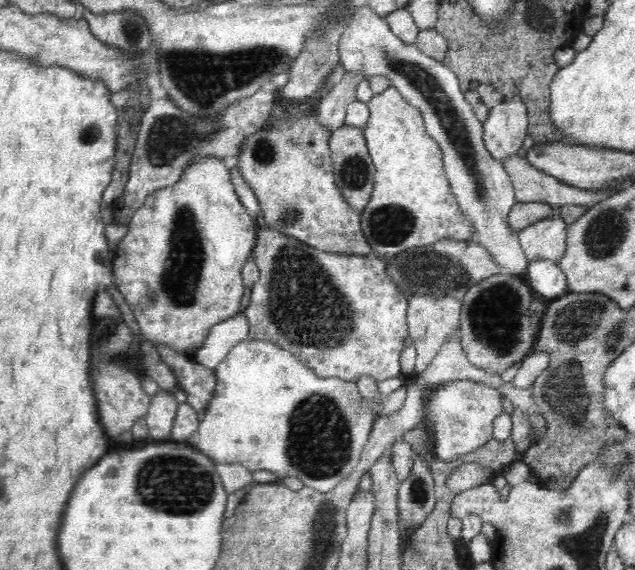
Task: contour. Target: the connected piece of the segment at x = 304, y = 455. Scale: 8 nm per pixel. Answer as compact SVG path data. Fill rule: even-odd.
M267 341L236 344L216 368L216 387L205 416L198 424L194 444L218 464L242 464L251 472L267 470L279 478L298 478L305 487L329 492L357 466L377 416L364 406L353 381L321 378L301 364L293 353Z

